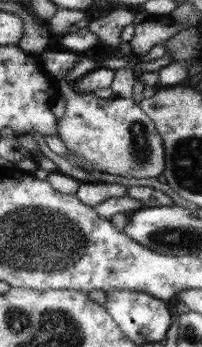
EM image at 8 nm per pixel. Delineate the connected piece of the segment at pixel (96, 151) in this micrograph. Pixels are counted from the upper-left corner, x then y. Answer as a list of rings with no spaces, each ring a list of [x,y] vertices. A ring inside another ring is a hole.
[[[61,79],[58,93],[65,100],[65,113],[57,129],[59,138],[68,150],[68,161],[94,172],[107,172],[115,176],[155,178],[163,174],[165,151],[155,124],[143,112],[139,103],[129,98],[111,96],[99,98],[95,93],[78,93]]]

